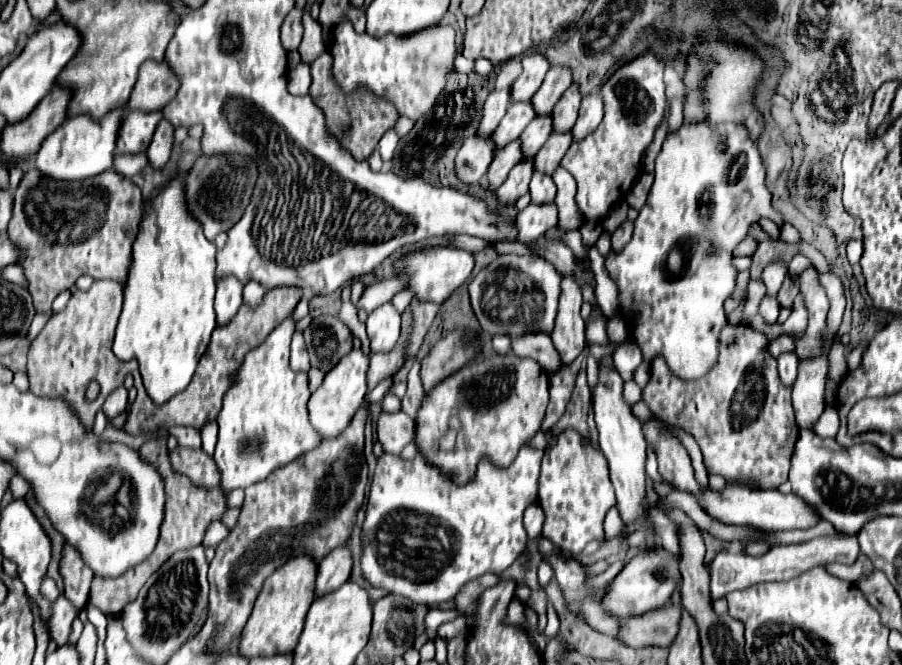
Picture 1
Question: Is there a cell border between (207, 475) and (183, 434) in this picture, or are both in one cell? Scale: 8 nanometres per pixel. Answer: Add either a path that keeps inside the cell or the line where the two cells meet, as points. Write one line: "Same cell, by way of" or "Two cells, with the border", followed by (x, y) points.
Two cells, with the border (178, 447), (190, 448), (195, 450), (202, 449)

